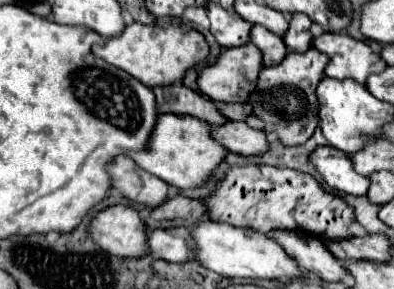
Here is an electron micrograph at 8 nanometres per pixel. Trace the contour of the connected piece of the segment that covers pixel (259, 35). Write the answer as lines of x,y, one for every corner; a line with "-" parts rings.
255,25
251,29
251,41
261,49
265,67
277,65
287,55
287,47
283,45
283,41
279,41
279,35
271,33
269,29
263,29
261,25

